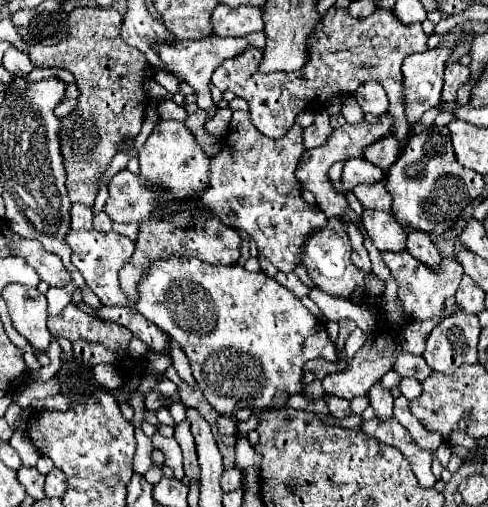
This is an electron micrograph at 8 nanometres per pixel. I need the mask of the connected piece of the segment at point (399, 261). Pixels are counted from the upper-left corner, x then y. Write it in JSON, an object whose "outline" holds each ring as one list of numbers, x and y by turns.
{"outline":[[407,251,403,253,383,252,382,258,391,271,391,274,397,279,399,285,399,299,403,301,405,317,403,325,411,321,427,321,433,319,435,323,441,321,441,309,445,307,445,299,453,297,457,291,457,285,463,277,463,267,455,259,443,259,439,271,431,271,423,263,417,263]]}

